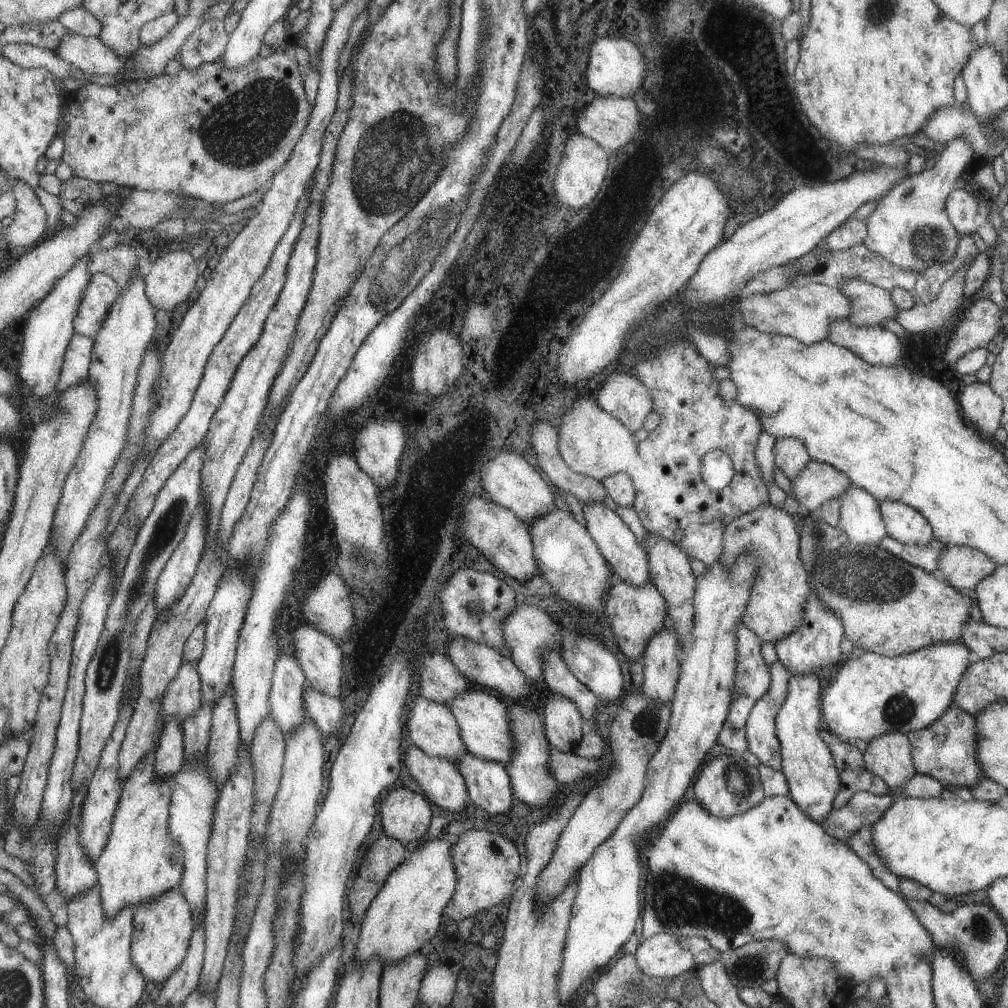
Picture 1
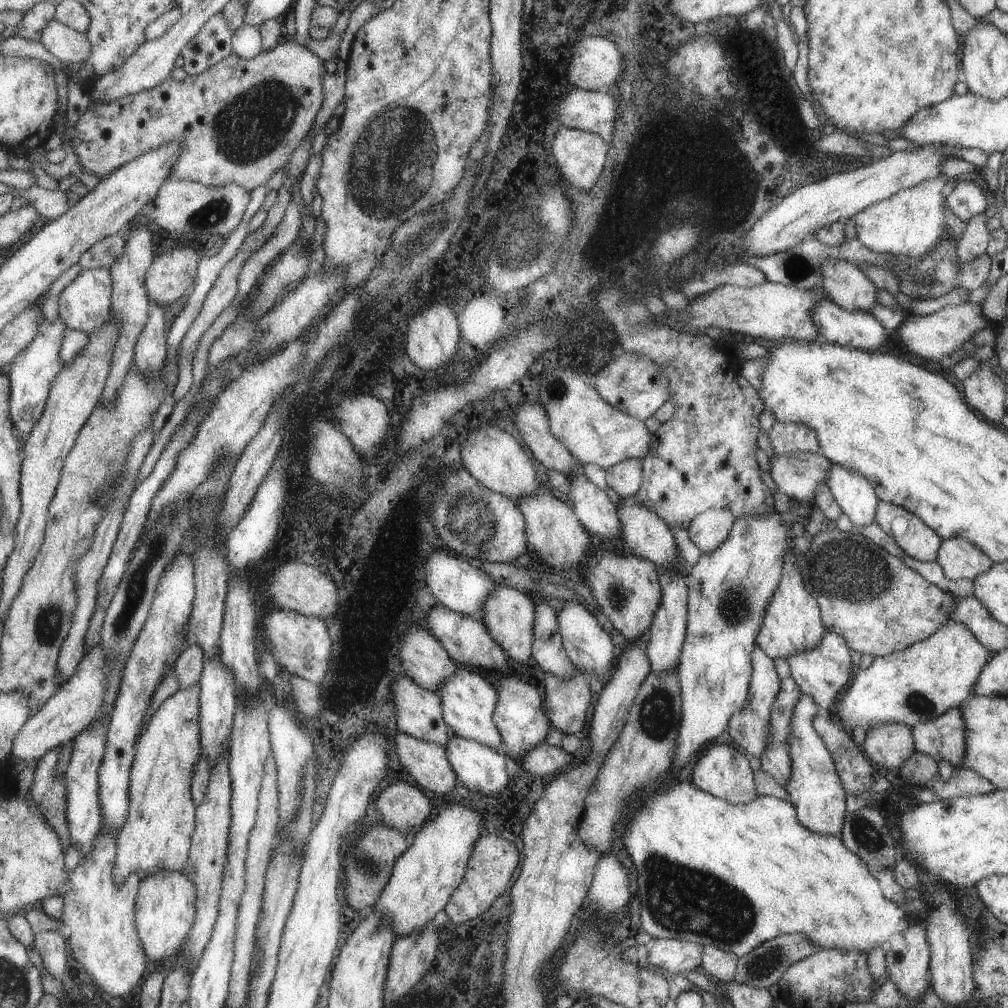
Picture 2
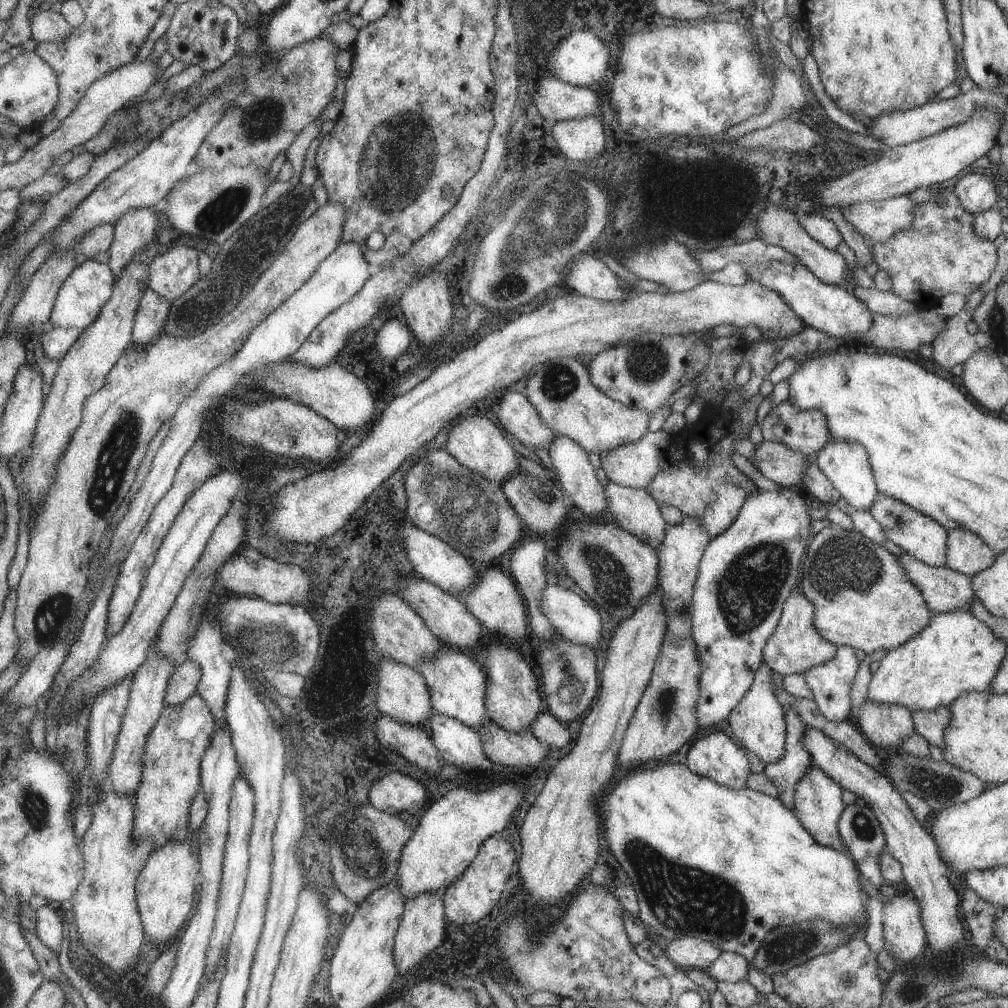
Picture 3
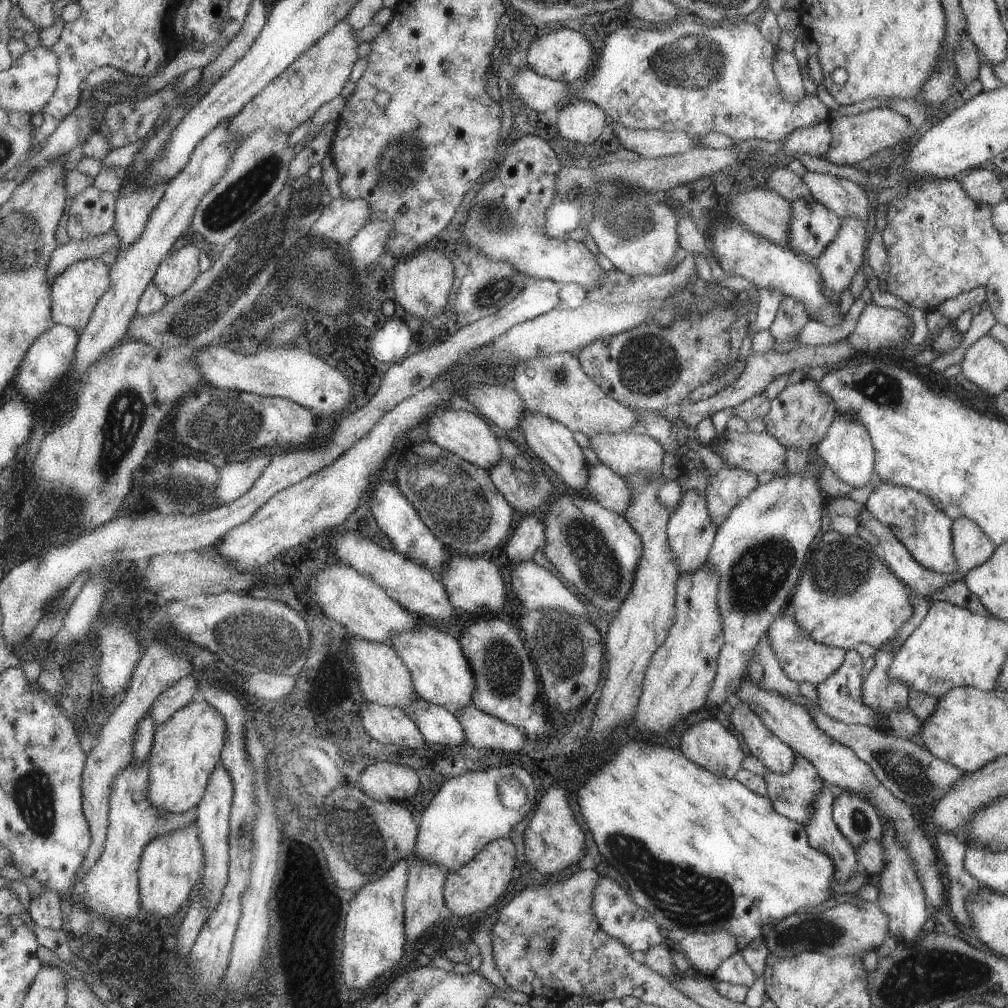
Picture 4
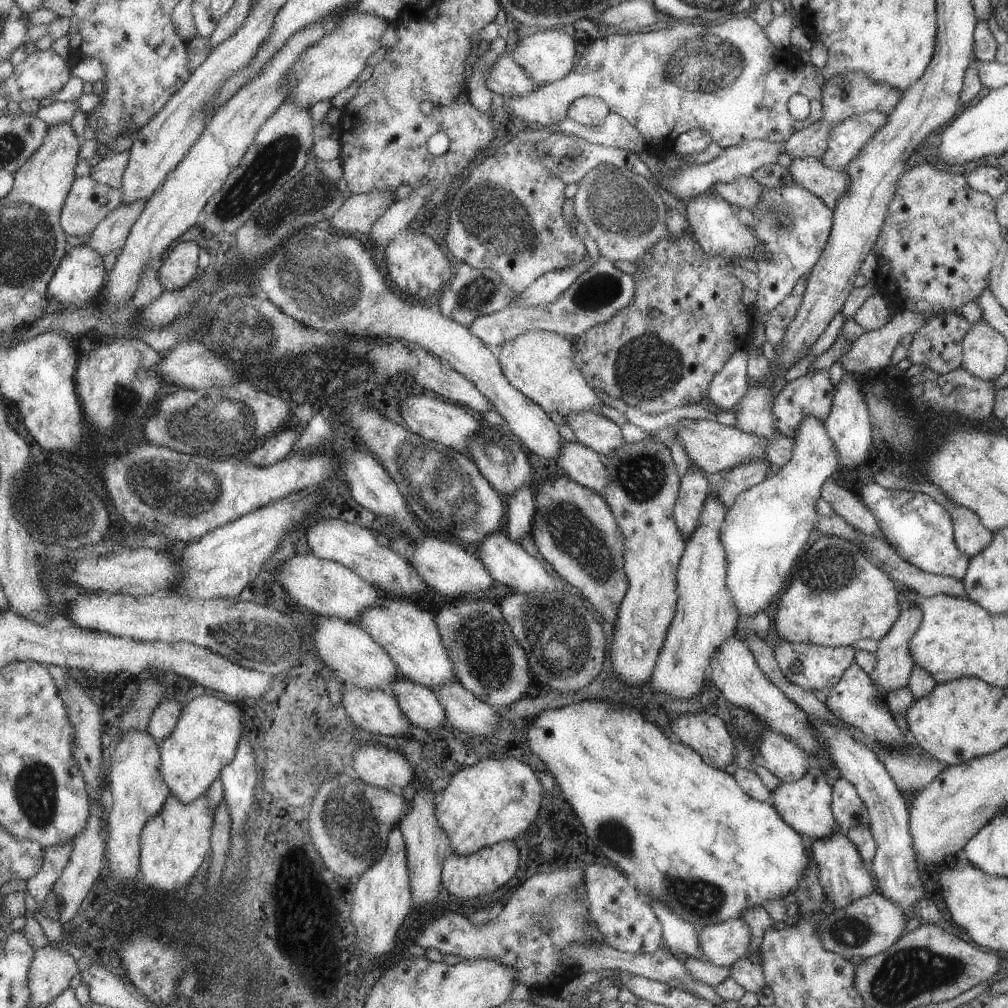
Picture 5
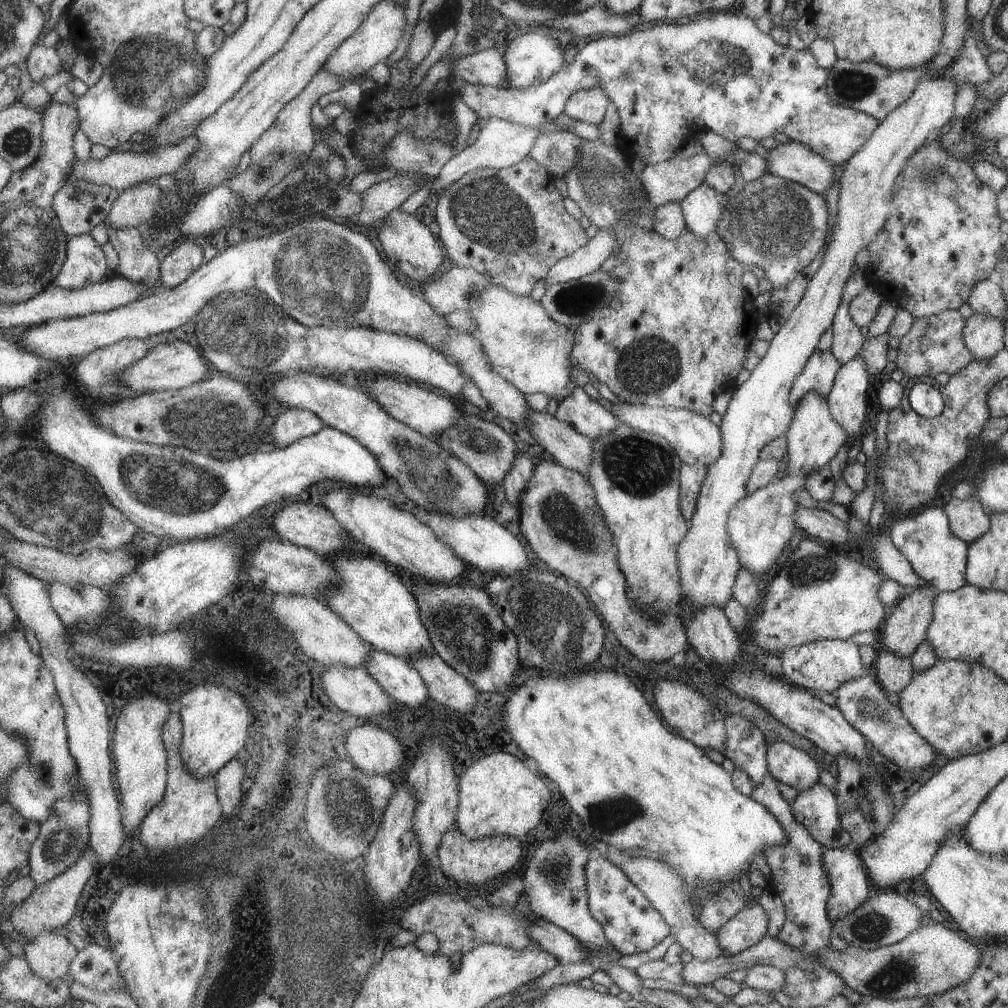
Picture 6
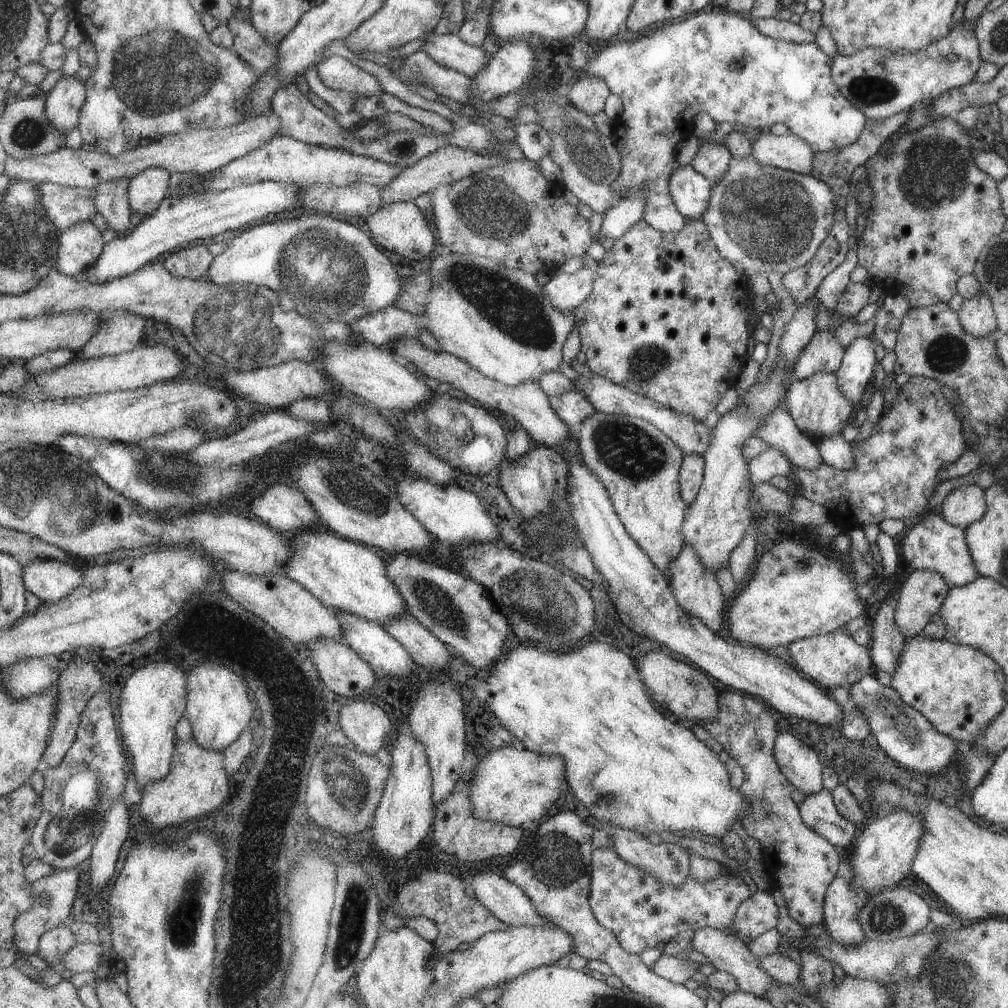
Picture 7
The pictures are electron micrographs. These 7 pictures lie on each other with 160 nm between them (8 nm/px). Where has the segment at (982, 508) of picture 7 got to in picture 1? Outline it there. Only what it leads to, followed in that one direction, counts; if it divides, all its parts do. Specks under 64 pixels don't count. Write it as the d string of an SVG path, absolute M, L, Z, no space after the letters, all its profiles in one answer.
M949 545L941 549L937 573L956 590L973 589L997 565L979 549L968 546Z

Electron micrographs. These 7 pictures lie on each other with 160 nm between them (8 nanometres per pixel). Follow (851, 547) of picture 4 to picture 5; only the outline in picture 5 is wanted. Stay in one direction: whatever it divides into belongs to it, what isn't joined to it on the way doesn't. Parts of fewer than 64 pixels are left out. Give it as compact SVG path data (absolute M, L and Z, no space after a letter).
M821 535L799 561L790 586L775 606L777 636L791 643L812 645L852 645L856 640L879 640L887 634L899 614L893 582L863 556L853 543Z

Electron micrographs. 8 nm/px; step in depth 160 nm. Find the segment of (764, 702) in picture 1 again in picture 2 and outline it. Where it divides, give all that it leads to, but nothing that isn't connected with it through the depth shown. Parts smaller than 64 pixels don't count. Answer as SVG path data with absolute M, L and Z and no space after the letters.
M790 678L783 679L781 682L781 688L775 695L773 702L771 703L769 724L768 724L768 743L767 752L763 751L763 754L759 757L760 769L770 774L775 779L777 784L780 784L783 788L790 780L790 718L794 711L795 703L798 702L801 696L801 689L795 681Z

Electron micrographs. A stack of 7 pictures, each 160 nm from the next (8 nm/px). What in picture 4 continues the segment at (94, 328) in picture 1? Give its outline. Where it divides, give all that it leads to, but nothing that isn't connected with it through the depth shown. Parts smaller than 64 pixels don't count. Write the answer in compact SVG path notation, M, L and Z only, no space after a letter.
M101 258L87 259L72 264L52 281L52 315L56 324L70 326L71 328L85 328L99 299L106 294L111 286L111 267L107 266Z

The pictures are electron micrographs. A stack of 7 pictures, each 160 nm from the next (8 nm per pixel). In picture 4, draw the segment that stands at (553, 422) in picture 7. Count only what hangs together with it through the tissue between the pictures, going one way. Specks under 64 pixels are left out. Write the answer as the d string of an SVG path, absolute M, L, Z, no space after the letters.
M603 463L591 465L587 474L587 496L603 508L623 515L631 504L630 488L625 480Z

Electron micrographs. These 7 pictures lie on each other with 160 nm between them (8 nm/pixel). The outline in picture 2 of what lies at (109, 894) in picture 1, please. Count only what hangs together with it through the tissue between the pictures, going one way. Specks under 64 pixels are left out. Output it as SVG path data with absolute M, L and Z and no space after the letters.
M200 683L186 689L179 689L170 696L146 724L138 738L137 754L134 760L130 788L130 811L126 823L119 832L118 853L114 868L114 881L122 885L135 871L145 878L153 871L183 871L190 858L192 836L197 823L198 806L192 796L192 784L197 763L203 757Z

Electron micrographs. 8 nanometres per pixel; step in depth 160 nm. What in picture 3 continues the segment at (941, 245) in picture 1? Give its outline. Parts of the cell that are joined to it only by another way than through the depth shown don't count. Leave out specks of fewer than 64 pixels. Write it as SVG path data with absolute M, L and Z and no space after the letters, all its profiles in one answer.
M903 195L881 199L880 201L861 201L839 208L842 217L854 226L859 234L871 238L873 244L883 242L891 235L898 234L905 227L913 226L913 212L917 206Z

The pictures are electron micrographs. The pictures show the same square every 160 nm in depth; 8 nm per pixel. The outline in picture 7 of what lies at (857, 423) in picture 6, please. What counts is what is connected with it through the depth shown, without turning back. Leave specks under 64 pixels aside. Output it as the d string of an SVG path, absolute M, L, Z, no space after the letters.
M871 334L854 338L845 348L842 354L841 366L834 375L837 377L838 387L843 396L852 403L859 401L864 385L873 375L875 357Z

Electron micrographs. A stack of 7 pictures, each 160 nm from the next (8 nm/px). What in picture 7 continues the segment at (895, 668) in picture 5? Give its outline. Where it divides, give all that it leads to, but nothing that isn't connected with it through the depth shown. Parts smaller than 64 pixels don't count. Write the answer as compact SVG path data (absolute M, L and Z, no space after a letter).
M913 569L902 576L894 608L894 621L904 638L917 635L939 612L950 585L933 571Z

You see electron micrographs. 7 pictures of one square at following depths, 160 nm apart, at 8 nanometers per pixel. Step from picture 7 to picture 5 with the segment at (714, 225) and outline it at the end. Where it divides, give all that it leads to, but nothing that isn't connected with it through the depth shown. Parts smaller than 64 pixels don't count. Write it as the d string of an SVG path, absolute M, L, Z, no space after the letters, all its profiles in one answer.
M797 183L782 187L762 187L761 196L752 212L746 208L736 210L739 224L753 230L762 245L765 257L756 260L758 289L753 305L755 312L764 315L791 292L801 275L807 275L825 250L830 228L833 226L833 210L814 193Z

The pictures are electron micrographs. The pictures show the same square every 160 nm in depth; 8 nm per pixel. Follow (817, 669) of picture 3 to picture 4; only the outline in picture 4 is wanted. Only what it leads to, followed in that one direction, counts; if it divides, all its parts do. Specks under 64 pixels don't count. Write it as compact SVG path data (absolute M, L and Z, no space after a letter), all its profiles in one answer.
M853 649L846 651L842 666L837 671L832 672L822 683L815 686L815 705L822 713L845 724L865 725L873 728L877 724L875 714L871 712L872 708L861 702L861 680L864 679L864 676L861 676L861 670L863 670L861 668L861 656Z

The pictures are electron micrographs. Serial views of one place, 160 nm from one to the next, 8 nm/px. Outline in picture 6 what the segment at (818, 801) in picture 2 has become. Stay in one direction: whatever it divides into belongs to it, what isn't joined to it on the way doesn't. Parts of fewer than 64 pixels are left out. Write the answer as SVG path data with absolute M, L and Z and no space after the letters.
M849 846L838 849L823 849L822 864L829 877L830 895L826 902L826 913L832 924L849 915L868 896L867 874Z

